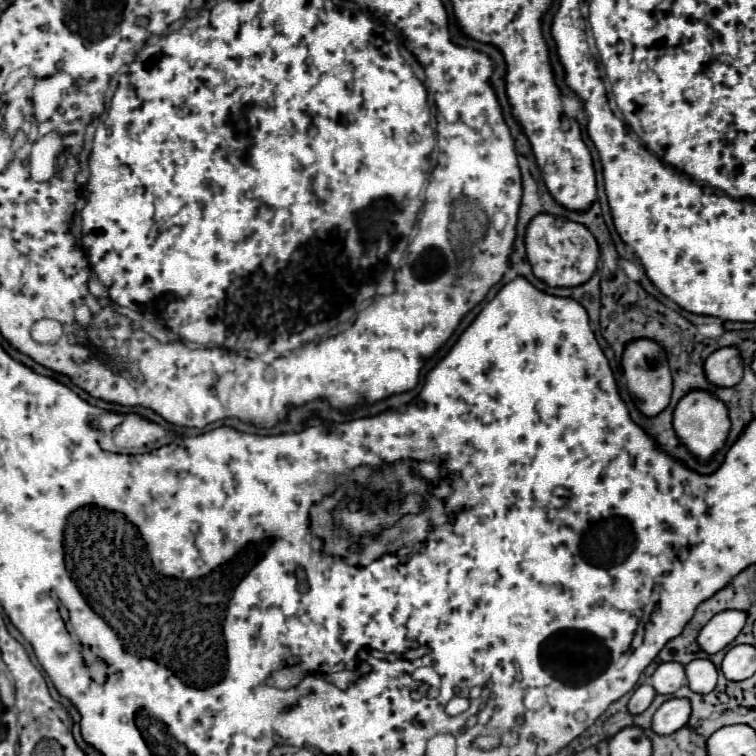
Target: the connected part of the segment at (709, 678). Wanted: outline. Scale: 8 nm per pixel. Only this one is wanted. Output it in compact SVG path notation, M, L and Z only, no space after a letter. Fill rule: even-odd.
M696 658L692 664L686 666L686 676L688 676L688 686L698 692L698 694L708 694L716 686L718 670L708 658Z

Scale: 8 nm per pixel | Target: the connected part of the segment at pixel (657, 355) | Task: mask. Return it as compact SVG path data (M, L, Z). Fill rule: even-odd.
M632 340L632 344L626 344L622 354L622 370L626 376L626 386L636 398L636 406L642 410L642 414L656 416L668 406L672 394L672 374L668 368L668 356L664 348L656 344L656 340Z

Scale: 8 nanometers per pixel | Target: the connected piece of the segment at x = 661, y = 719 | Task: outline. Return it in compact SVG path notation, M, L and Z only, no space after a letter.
M672 698L664 702L654 714L652 730L656 734L672 734L688 722L690 714L692 714L692 706L688 698Z

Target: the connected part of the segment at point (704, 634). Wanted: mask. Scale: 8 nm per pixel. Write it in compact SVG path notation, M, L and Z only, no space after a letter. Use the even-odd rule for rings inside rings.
M724 610L716 614L698 636L698 644L704 652L716 654L722 648L726 648L744 628L746 614L742 610Z

